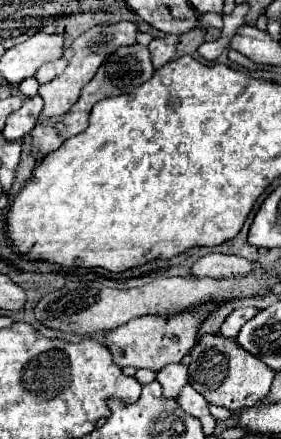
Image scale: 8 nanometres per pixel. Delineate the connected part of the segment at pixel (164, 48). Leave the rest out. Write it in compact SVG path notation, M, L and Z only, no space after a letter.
M157 37L149 43L149 51L151 51L151 61L153 61L153 67L159 69L163 67L165 63L169 63L173 57L175 57L175 51L177 51L177 45L169 45L163 37Z

